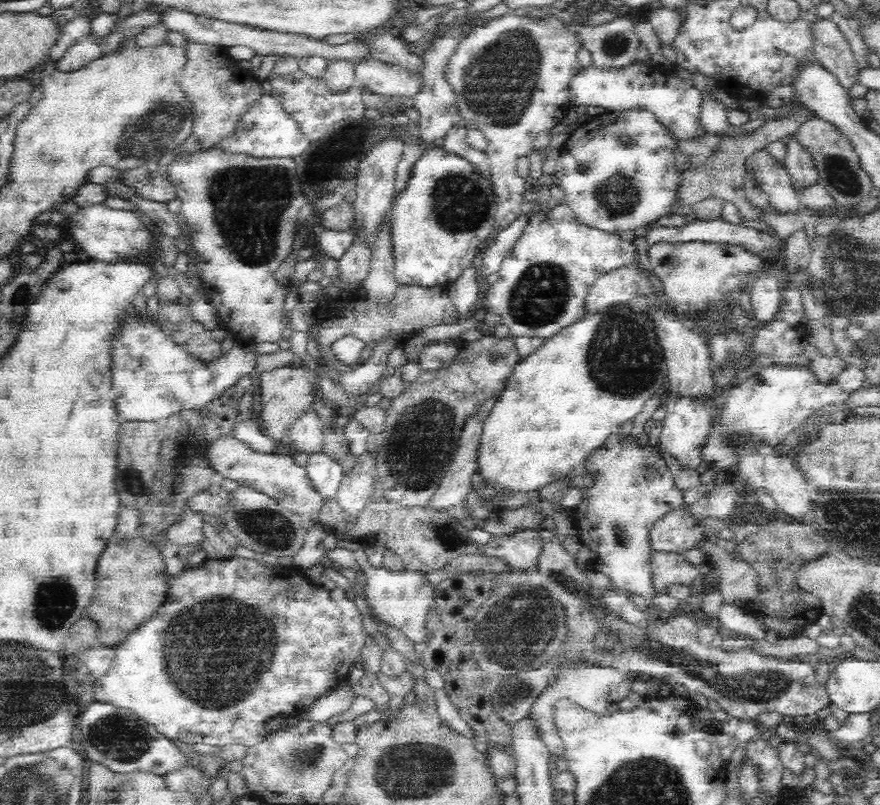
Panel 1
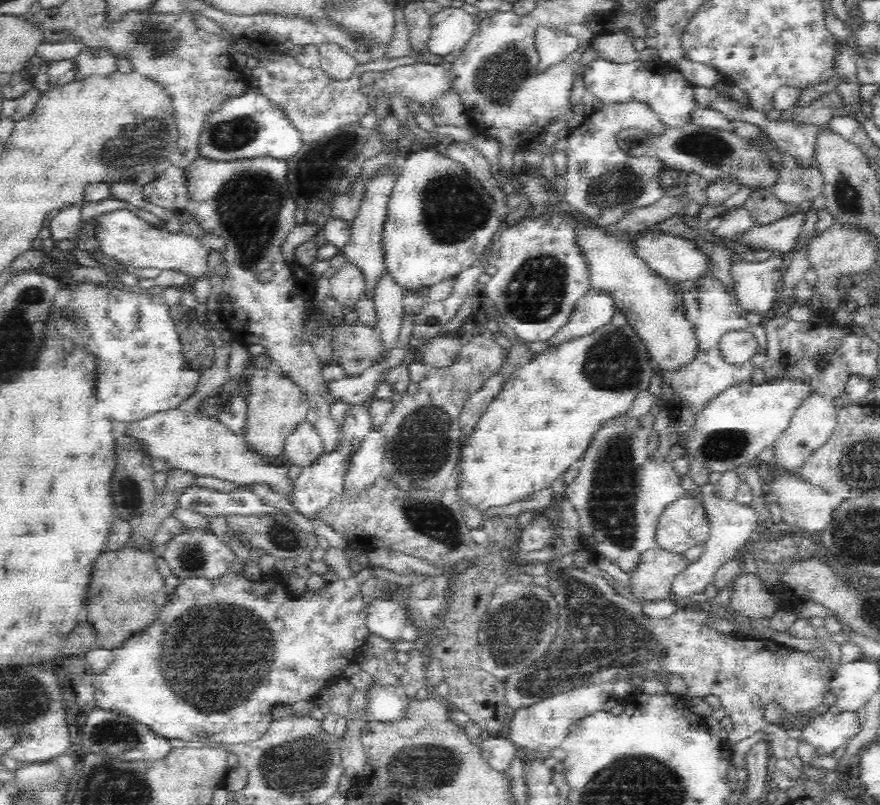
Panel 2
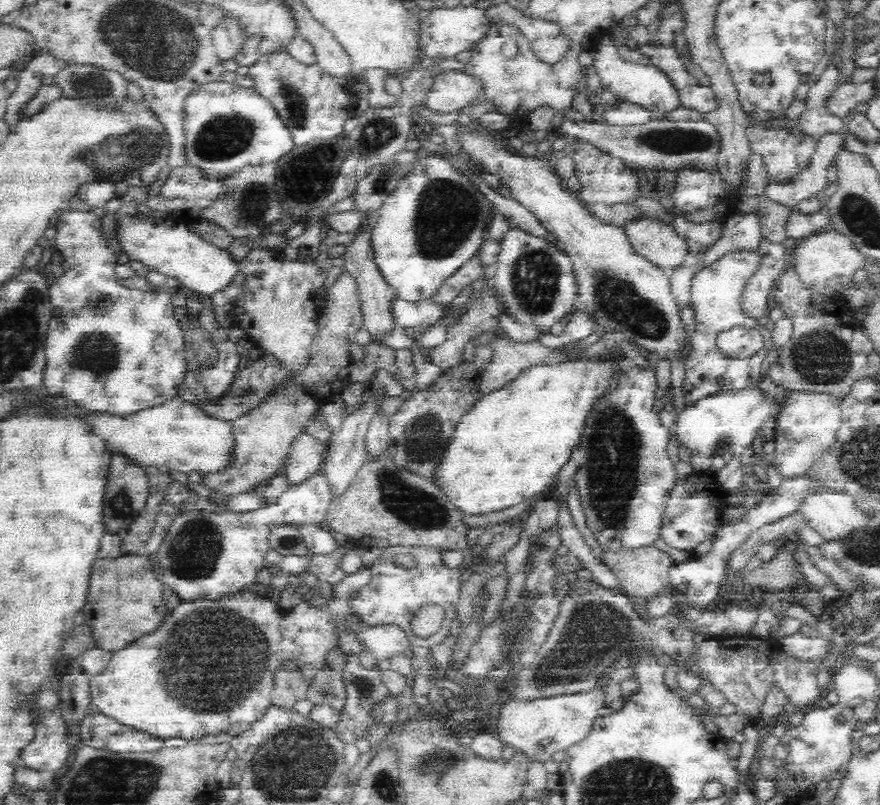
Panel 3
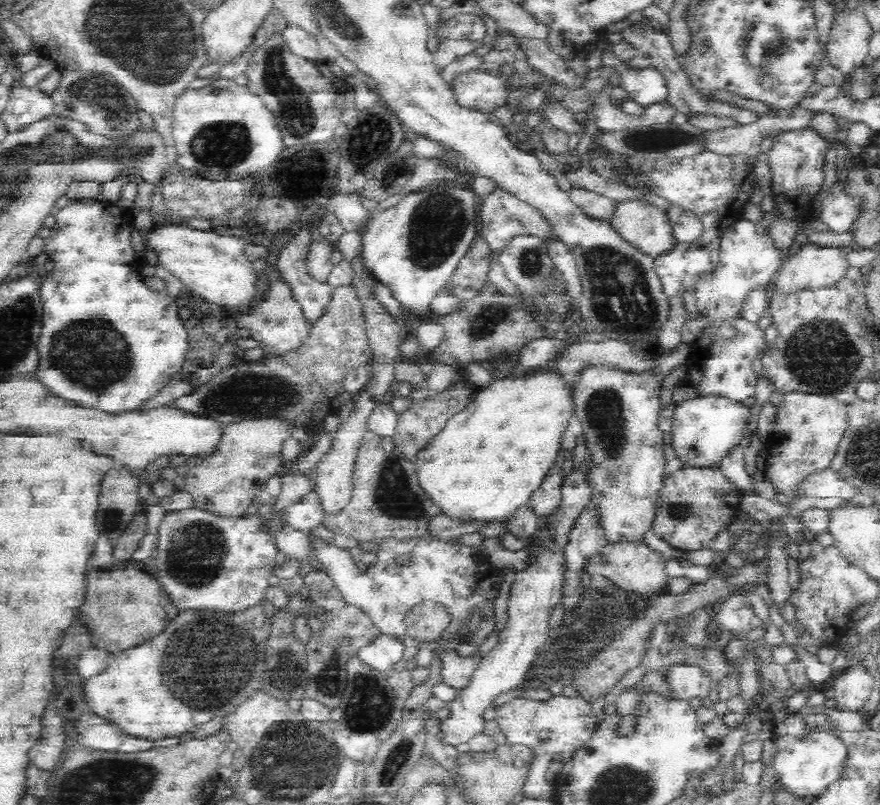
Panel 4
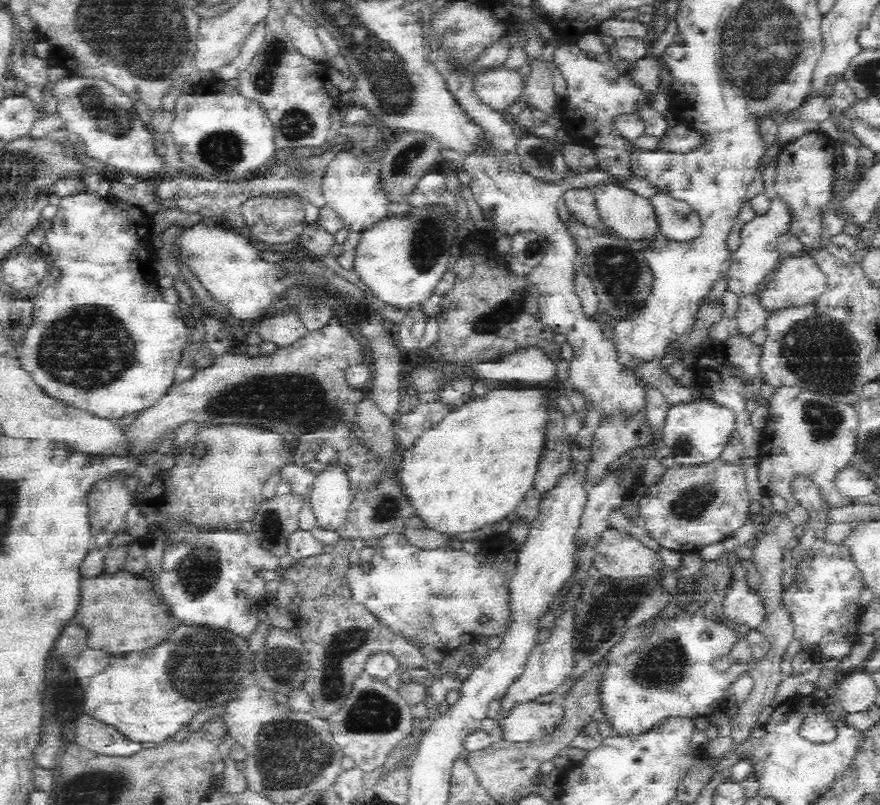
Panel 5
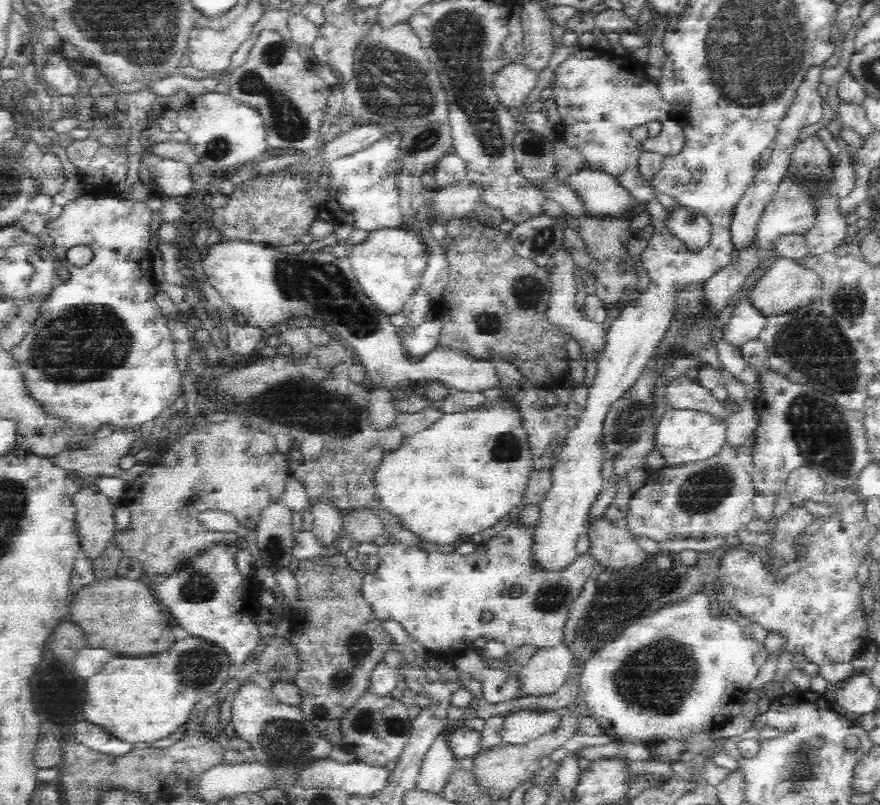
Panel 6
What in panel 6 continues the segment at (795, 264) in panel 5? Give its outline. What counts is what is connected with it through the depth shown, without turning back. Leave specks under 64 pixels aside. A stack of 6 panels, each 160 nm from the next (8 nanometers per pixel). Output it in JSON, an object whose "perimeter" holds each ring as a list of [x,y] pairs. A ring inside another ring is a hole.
{"perimeter":[[[773,258],[770,266],[764,268],[756,279],[752,290],[745,293],[752,306],[762,313],[762,316],[778,316],[802,308],[816,300],[822,294],[821,279],[810,268],[799,265],[794,260]]]}

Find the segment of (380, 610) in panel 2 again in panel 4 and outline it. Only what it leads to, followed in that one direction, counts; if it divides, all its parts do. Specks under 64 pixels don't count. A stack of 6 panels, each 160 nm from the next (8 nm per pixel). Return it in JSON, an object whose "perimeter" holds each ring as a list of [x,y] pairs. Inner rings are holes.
{"perimeter":[[[383,635],[373,644],[358,652],[357,658],[371,670],[388,674],[394,665],[403,660],[404,644],[402,641]]]}

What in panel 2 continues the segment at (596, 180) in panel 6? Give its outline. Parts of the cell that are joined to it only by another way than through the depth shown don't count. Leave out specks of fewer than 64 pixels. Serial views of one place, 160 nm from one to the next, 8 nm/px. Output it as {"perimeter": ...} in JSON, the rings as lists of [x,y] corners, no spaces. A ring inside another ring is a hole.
{"perimeter":[[[642,231],[642,234],[637,234],[631,239],[635,243],[635,252],[645,264],[671,283],[691,281],[697,284],[711,273],[710,260],[692,241],[659,231],[651,234]]]}

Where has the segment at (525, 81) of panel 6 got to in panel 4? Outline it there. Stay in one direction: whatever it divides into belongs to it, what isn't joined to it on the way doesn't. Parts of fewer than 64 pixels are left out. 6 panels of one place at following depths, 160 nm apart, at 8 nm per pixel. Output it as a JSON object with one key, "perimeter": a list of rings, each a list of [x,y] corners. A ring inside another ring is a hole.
{"perimeter":[[[478,70],[456,76],[451,84],[458,103],[466,108],[486,113],[507,106],[510,88],[505,76]]]}

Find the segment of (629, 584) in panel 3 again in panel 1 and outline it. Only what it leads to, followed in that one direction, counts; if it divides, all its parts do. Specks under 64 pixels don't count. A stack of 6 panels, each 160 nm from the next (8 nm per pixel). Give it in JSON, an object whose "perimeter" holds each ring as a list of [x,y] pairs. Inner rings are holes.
{"perimeter":[[[653,551],[650,565],[656,594],[666,594],[666,588],[673,584],[692,583],[699,575],[698,568],[688,564],[681,553]]]}

